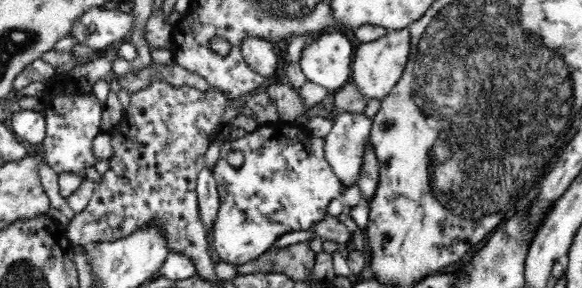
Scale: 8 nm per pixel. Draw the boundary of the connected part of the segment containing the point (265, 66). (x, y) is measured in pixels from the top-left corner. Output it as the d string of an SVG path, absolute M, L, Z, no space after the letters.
M246 38L242 44L242 54L258 80L280 73L282 57L276 53L272 43L263 38Z

